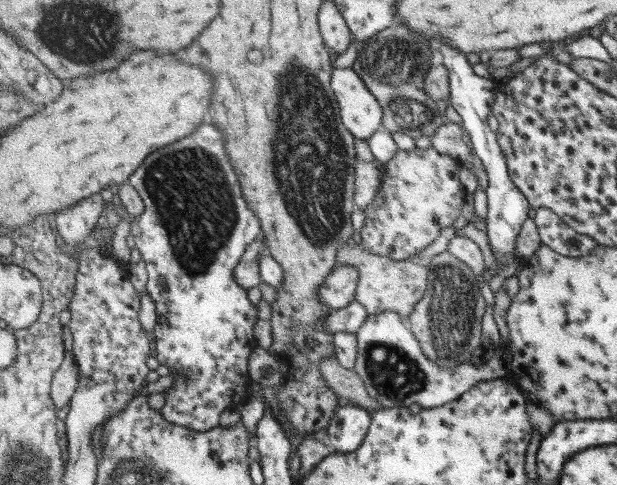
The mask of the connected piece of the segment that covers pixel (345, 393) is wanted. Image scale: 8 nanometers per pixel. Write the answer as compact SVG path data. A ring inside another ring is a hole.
M336 356L326 358L322 364L323 377L328 385L339 394L343 402L348 402L369 409L372 414L383 408L376 397L372 397L366 389L362 377L356 370L344 368L336 360Z

